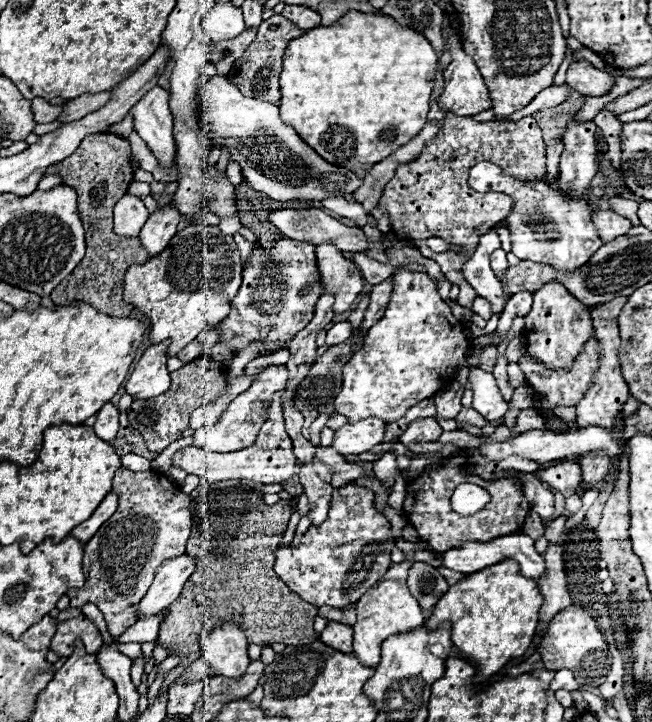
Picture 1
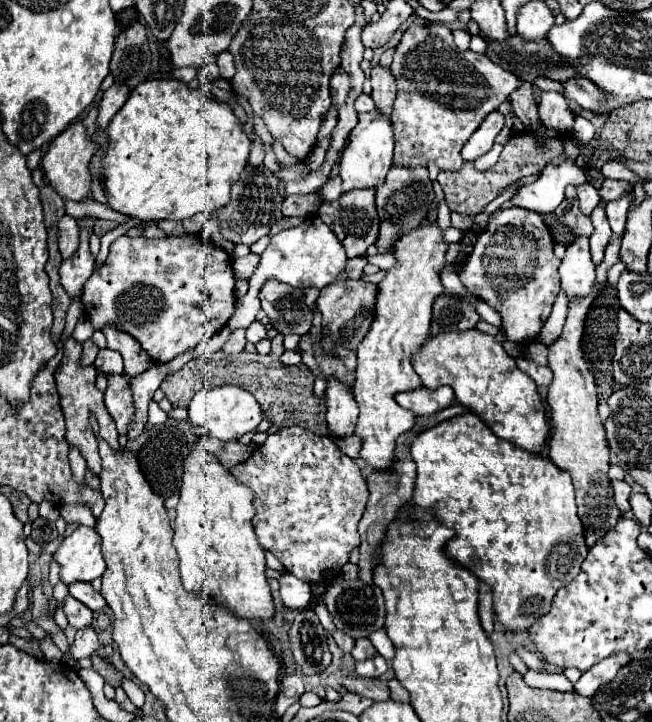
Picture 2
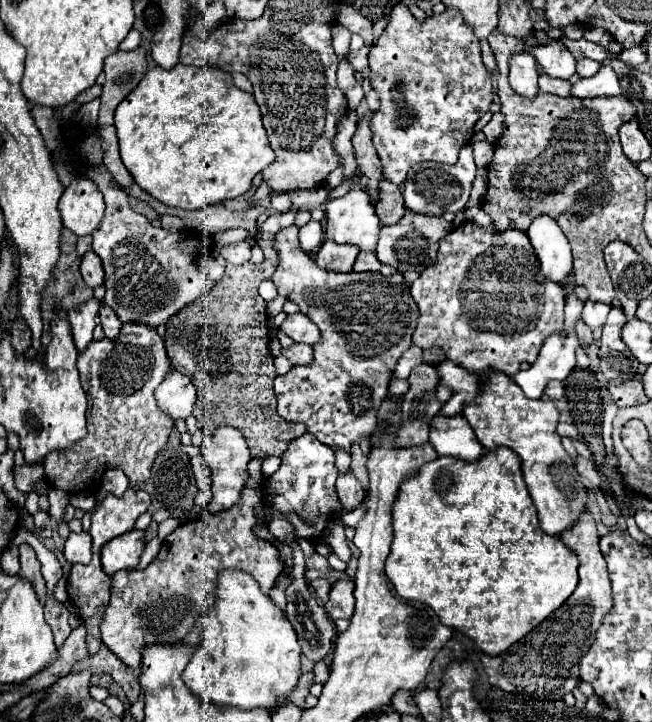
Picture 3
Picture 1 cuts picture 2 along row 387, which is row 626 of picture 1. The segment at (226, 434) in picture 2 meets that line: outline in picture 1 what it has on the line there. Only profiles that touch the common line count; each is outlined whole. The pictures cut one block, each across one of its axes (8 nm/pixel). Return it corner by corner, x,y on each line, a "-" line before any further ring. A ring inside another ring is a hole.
232,622
216,626
212,630
202,630
202,658
210,662
216,676
240,678
248,664
248,642
244,630

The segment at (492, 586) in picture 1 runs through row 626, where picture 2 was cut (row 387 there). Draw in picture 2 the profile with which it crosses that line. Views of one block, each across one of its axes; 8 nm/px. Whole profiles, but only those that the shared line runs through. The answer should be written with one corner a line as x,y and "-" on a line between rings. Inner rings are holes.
476,328
466,330
466,332
442,332
436,336
430,336
420,350
412,356
412,364
416,374
422,378
422,384
426,388
438,388
442,384
450,386
456,394
456,400
464,406
468,406
474,414
478,414
492,430
494,434
498,434
500,438
526,448
530,452
542,452
542,448
546,446
546,438
550,434
550,426
548,426
548,418
546,418
546,410
542,406
542,400
536,392
534,380
530,380
526,374
522,374
522,370
518,370
516,362
512,356
506,354
506,350
502,348
502,342
490,334
478,332

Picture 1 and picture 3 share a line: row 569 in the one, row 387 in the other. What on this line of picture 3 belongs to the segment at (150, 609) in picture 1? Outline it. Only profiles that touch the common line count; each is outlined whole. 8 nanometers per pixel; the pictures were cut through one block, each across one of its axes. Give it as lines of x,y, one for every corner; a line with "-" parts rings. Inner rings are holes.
176,370
174,374
166,376
166,382
162,382
162,386
158,386
156,392
158,408
166,412
172,420
186,420
188,416
192,416
196,400
198,396
194,384
190,382
190,378

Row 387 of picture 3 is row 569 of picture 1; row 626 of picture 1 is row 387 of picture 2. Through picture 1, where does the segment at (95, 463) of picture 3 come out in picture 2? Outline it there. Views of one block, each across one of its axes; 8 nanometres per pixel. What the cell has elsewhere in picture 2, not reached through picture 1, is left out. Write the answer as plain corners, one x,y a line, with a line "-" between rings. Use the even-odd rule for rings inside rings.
126,376
108,378
108,388
104,392
104,402
106,402
106,408
108,408
110,416
114,418
116,426
118,426
118,432
126,434
130,416
134,412
132,392
130,392

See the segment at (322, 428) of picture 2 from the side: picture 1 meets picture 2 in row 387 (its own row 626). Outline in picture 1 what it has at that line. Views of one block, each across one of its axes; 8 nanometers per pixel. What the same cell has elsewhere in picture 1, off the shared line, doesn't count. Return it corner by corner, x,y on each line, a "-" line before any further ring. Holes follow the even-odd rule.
208,482
190,494
192,504
192,534
188,538
188,552
196,558
196,570
186,582
180,598
170,606
156,644
168,646
170,652
182,652
184,664
196,660
200,652
200,632
206,628
234,622
246,632
248,644
276,644
304,646
318,636
314,634
316,606
294,594
272,570
274,550
286,532
292,508
286,500
266,504
262,492
246,486
232,486
214,490

